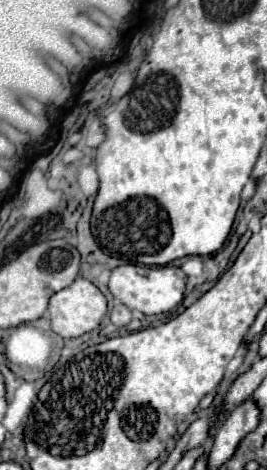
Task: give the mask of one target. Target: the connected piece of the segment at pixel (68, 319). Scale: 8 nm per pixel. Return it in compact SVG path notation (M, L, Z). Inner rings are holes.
M77 278L65 290L53 294L49 302L49 320L55 334L65 340L79 338L95 330L107 312L107 300L101 290L85 278Z

